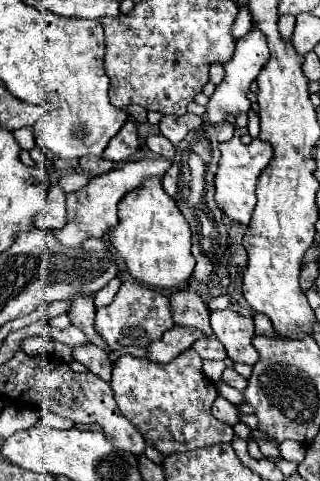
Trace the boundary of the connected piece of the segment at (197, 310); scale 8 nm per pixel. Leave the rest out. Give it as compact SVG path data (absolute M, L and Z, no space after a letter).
M177 290L169 296L169 302L171 302L171 318L175 320L175 324L195 326L197 330L205 332L207 338L213 336L209 326L209 310L197 292Z

